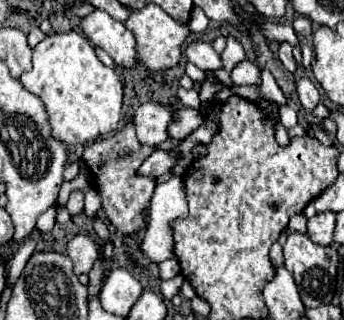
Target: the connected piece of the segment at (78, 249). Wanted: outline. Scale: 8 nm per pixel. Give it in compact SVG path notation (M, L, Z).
M75 235L69 243L67 243L67 255L73 259L75 265L75 273L89 273L93 263L97 261L99 253L97 253L97 245L89 235Z

